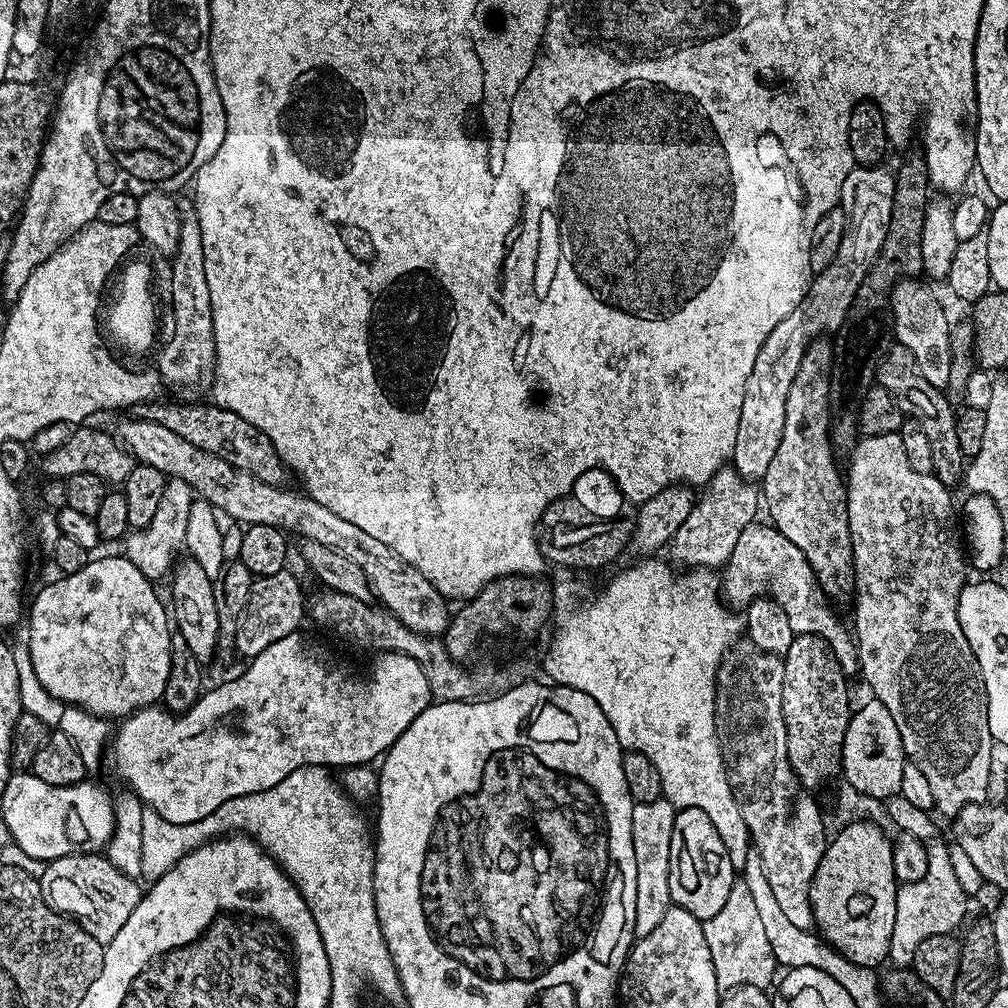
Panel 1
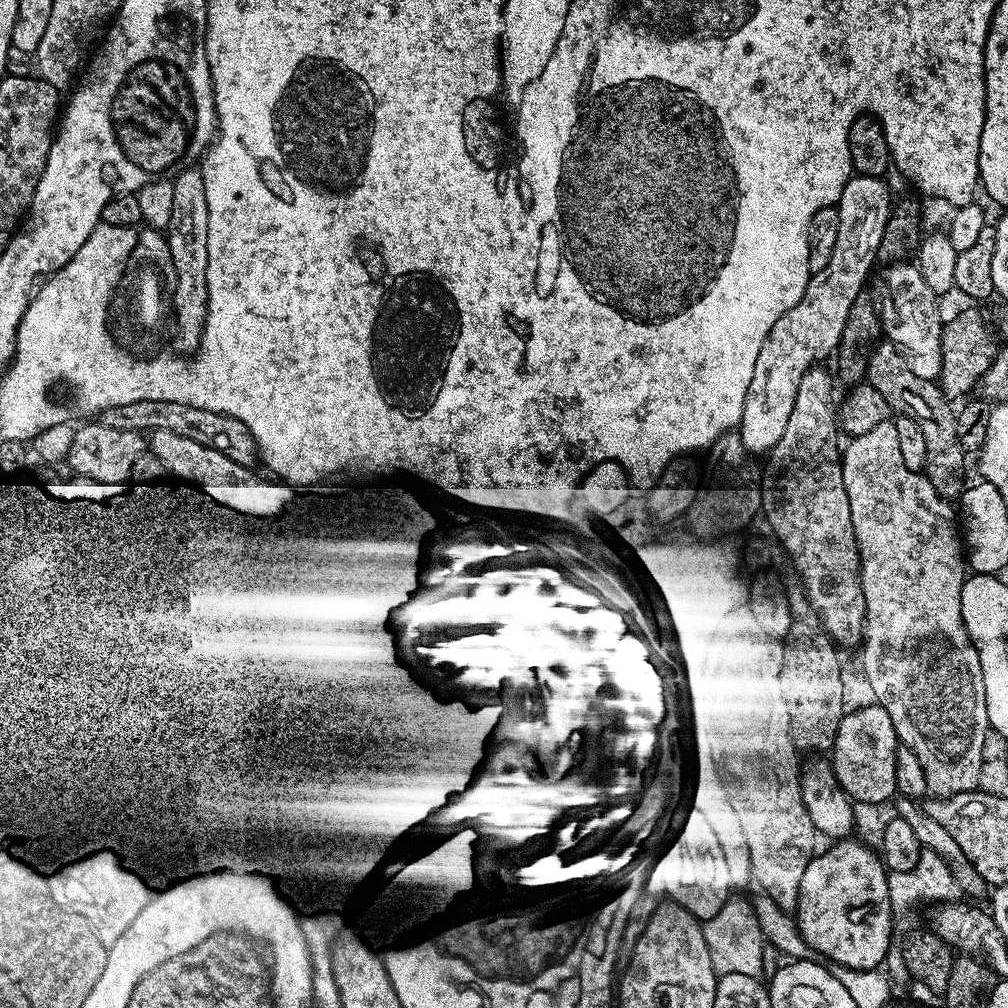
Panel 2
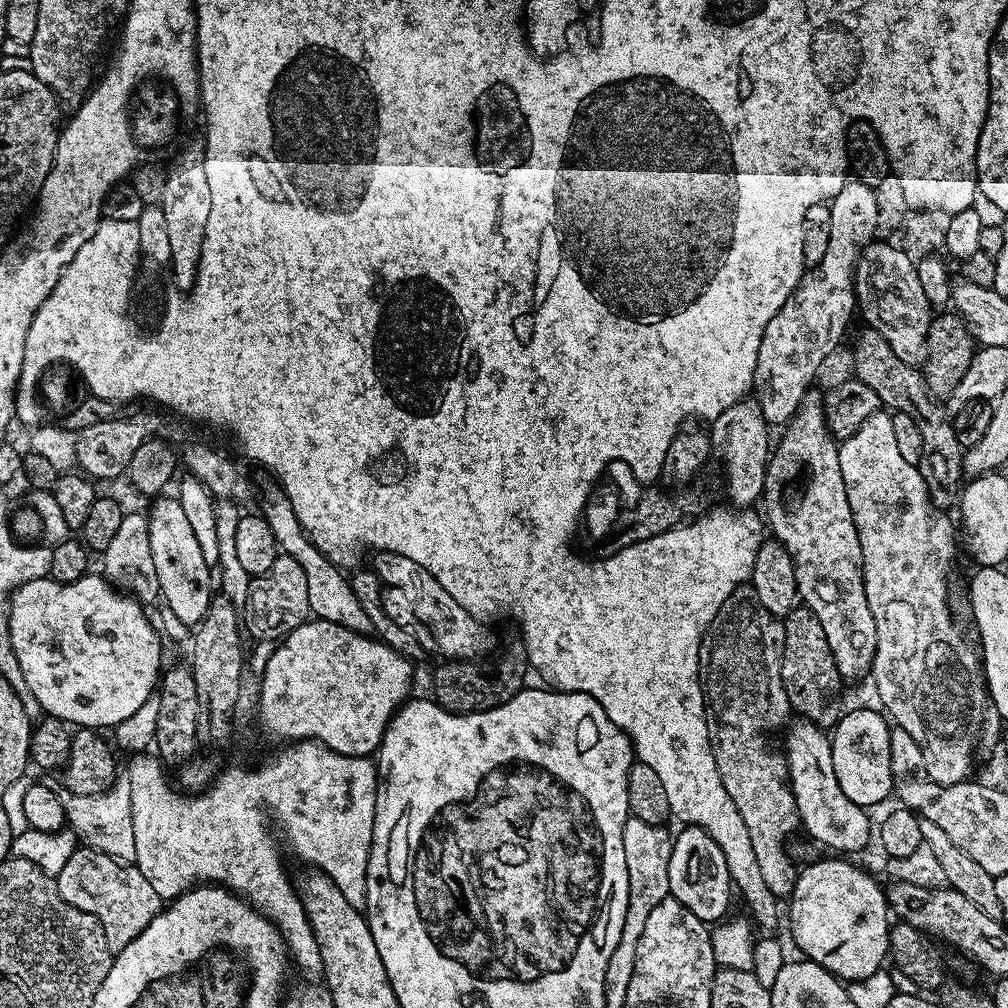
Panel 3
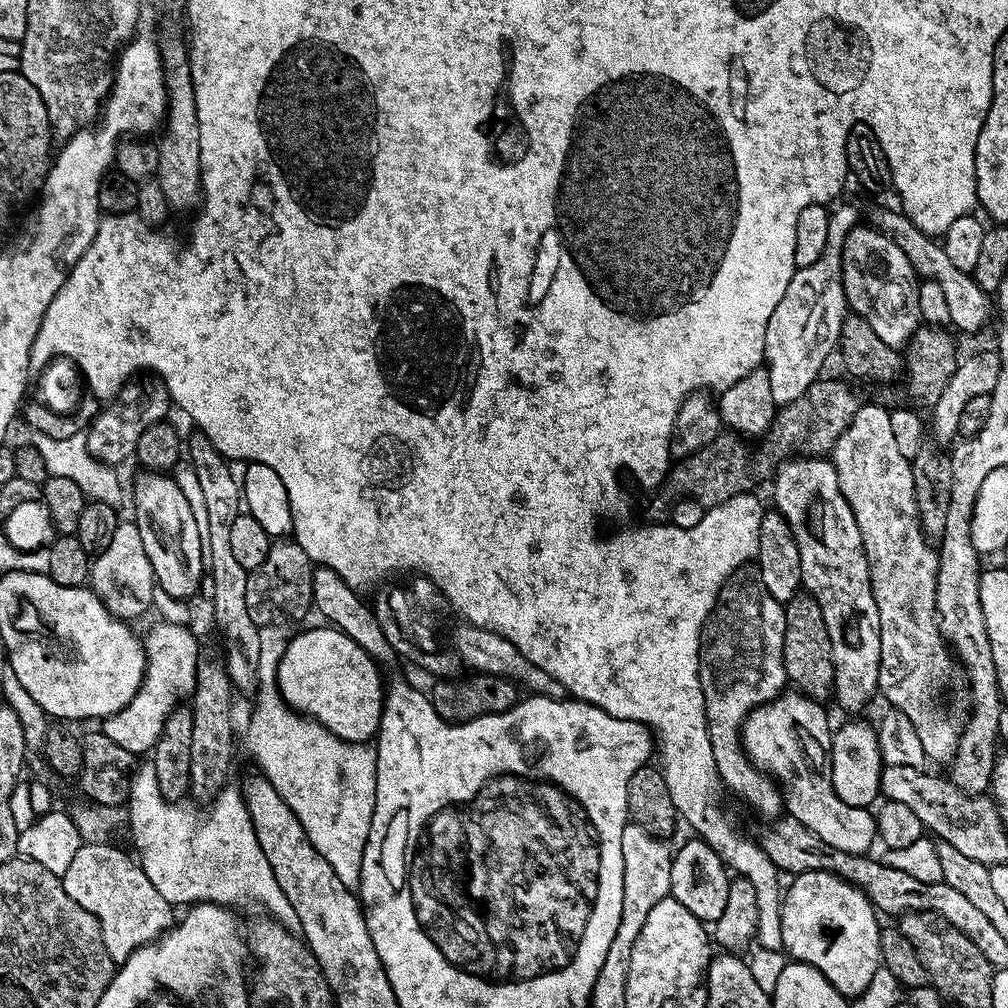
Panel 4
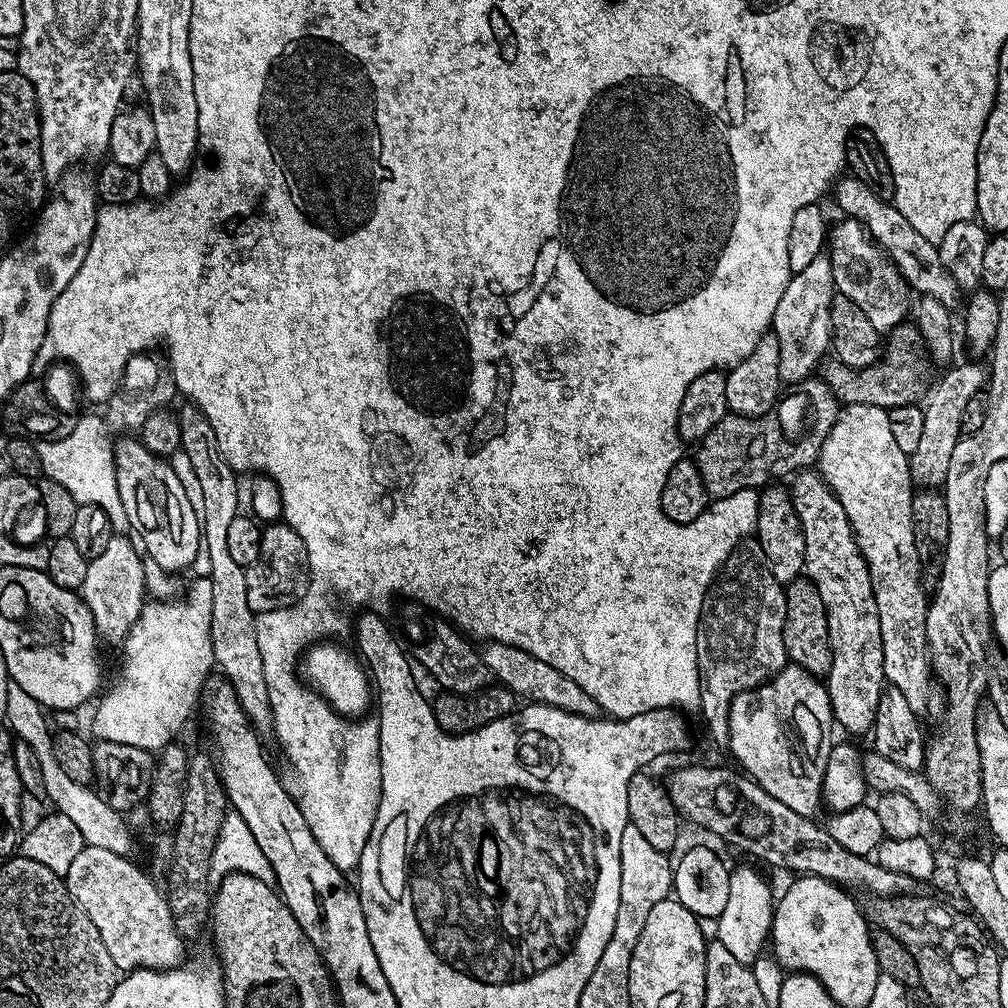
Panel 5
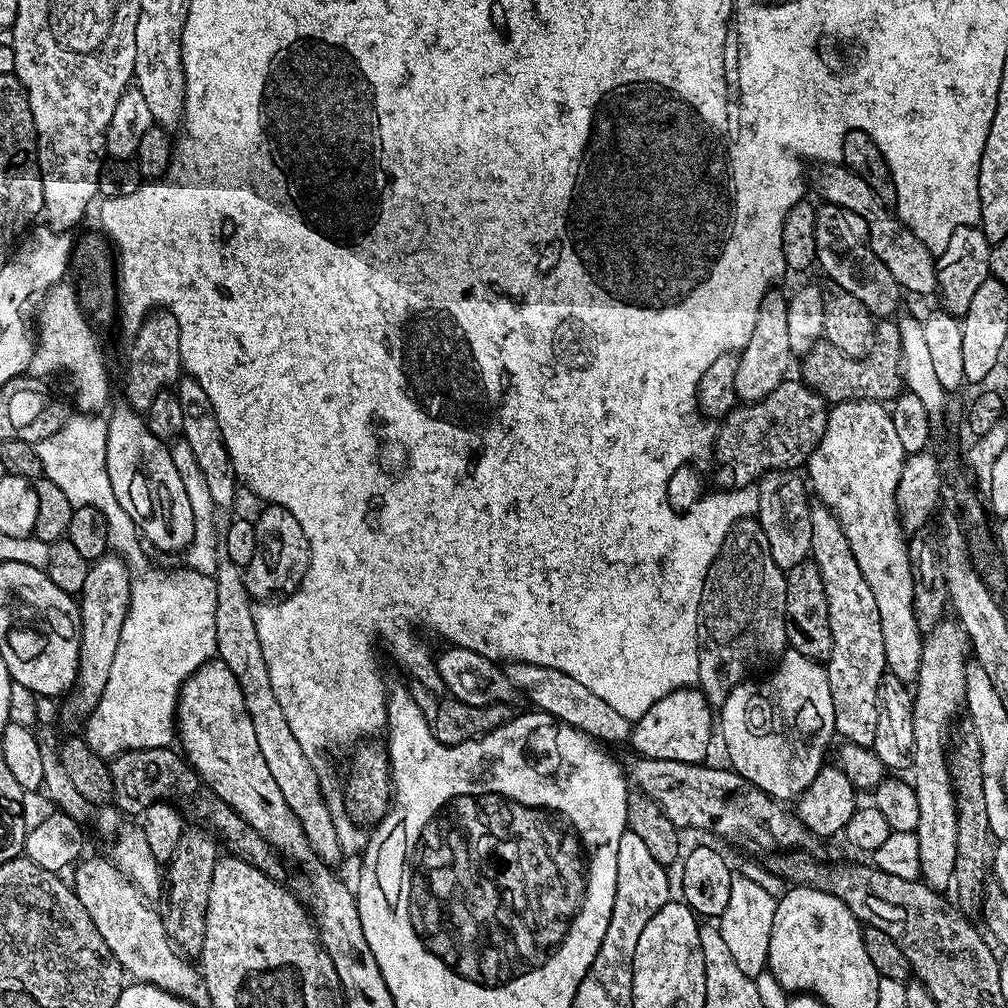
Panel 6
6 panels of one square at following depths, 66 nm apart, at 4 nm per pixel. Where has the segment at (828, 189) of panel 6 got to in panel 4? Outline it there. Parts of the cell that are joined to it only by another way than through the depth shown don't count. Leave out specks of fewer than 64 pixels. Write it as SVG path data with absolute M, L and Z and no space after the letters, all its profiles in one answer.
M880 210L874 216L873 225L885 235L890 235L896 245L902 249L914 266L917 277L938 281L941 289L945 292L945 301L948 303L951 325L970 334L982 329L988 322L991 314L994 314L994 304L990 302L989 293L984 292L971 276L954 266L947 257L943 245L931 236L925 235L918 230L908 216L901 211Z

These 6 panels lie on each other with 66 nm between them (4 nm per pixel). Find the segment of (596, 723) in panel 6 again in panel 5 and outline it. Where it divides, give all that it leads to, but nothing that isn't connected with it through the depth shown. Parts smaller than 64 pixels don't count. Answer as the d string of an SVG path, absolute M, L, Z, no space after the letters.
M497 640L485 643L482 655L491 679L497 685L509 688L521 701L554 706L558 710L566 710L570 714L579 716L595 717L597 715L598 706L594 698L590 698L588 690L578 686L574 678L566 678L562 670L554 670L554 666L542 662L542 658L534 658L518 646L510 646Z

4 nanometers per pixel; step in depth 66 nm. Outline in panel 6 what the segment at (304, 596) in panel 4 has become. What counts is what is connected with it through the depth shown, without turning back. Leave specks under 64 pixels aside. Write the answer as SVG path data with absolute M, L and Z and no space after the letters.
M269 503L267 507L261 510L260 517L255 517L256 549L254 558L243 573L244 584L248 587L248 595L256 602L275 602L294 594L299 590L310 562L308 539L306 534L302 534L302 526L298 526L298 518L294 518L294 514L290 514L290 510L286 510L280 504Z

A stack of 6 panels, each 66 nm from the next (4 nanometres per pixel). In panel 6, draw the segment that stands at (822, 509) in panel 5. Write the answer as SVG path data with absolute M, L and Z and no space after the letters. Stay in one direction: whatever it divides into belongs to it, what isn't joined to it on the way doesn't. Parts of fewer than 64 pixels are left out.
M823 506L813 507L810 526L810 559L816 563L822 574L822 586L826 586L826 606L832 631L832 655L828 657L826 667L830 682L830 698L834 702L836 732L844 735L843 739L849 744L871 748L878 730L882 687L880 679L886 676L886 650L882 642L882 622L878 618L878 606L874 603L874 593L871 592L870 586L866 586L866 578L862 578L862 570L858 570L858 562L854 562L854 550L850 550L850 542L846 542L846 534L842 534L842 526L834 513Z

